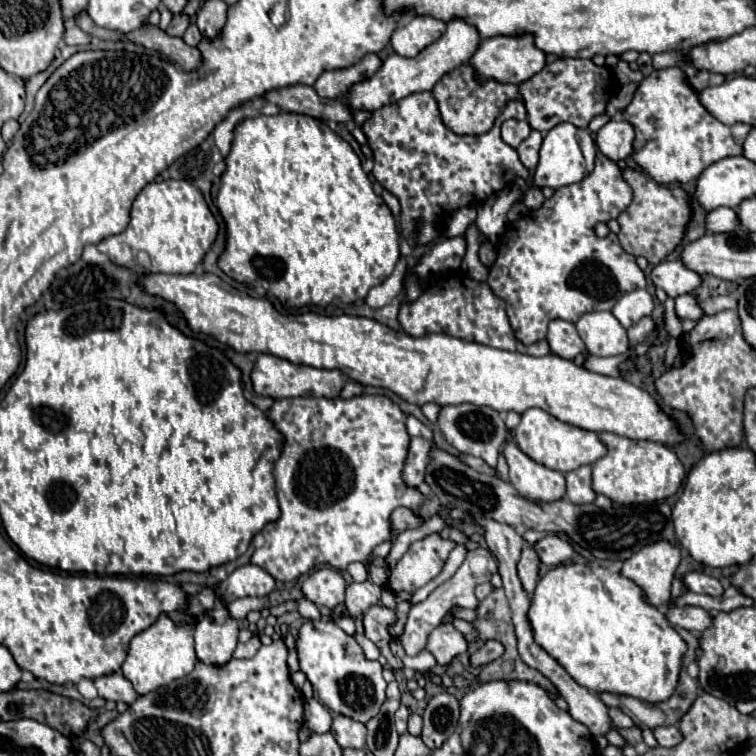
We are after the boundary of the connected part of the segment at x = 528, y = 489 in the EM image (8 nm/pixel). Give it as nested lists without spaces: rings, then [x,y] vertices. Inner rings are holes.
[[[510,430],[502,446],[502,454],[510,468],[510,482],[524,498],[534,502],[552,502],[564,498],[566,492],[564,474],[558,470],[550,470],[528,458],[514,442]]]

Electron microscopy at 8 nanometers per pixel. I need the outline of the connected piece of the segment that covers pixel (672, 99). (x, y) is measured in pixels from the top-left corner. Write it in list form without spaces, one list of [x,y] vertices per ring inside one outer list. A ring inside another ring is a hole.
[[[672,66],[654,70],[650,76],[646,76],[624,110],[624,118],[636,130],[632,158],[658,184],[672,186],[696,182],[696,178],[700,178],[700,174],[714,162],[742,154],[744,138],[752,126],[742,122],[726,126],[718,122],[712,118],[712,114],[708,114],[708,110],[704,110],[696,94],[698,92],[688,86],[686,72]]]

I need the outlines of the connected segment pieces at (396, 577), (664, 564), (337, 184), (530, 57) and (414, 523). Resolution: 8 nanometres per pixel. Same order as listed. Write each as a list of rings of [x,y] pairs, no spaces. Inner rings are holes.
[[[430,534],[420,542],[414,542],[408,552],[390,570],[386,588],[394,594],[414,592],[428,584],[440,574],[450,550],[456,542],[442,538],[440,534]]]
[[[652,542],[652,546],[644,546],[644,550],[624,560],[620,574],[638,584],[652,606],[662,606],[670,600],[670,584],[680,558],[682,550],[678,544]]]
[[[282,112],[282,114],[274,114],[274,116],[260,114],[256,118],[246,118],[234,130],[232,148],[230,148],[230,154],[224,158],[224,162],[226,162],[226,170],[220,176],[220,180],[212,186],[212,200],[226,224],[226,248],[218,258],[218,266],[222,268],[222,272],[226,276],[234,278],[236,282],[248,282],[248,284],[258,282],[266,292],[274,294],[280,302],[288,304],[290,308],[298,308],[298,306],[306,306],[306,304],[324,308],[328,304],[340,306],[344,302],[364,300],[372,286],[382,284],[392,274],[396,262],[400,260],[396,220],[394,220],[390,208],[384,204],[384,200],[374,194],[372,182],[370,182],[368,174],[362,170],[362,164],[360,164],[360,158],[356,156],[356,152],[350,148],[350,144],[346,140],[342,140],[336,132],[332,132],[326,122],[316,120],[312,116],[304,116],[304,114],[292,114],[292,112]]]
[[[516,34],[516,36],[496,36],[482,40],[480,48],[472,56],[470,64],[476,70],[478,80],[494,78],[498,82],[510,82],[520,84],[532,78],[532,74],[538,74],[546,66],[546,54],[542,50],[536,50],[532,42],[532,34]]]
[[[396,508],[392,514],[390,514],[390,528],[392,528],[392,540],[404,532],[404,530],[410,530],[410,528],[418,528],[422,524],[422,518],[418,518],[410,508]]]

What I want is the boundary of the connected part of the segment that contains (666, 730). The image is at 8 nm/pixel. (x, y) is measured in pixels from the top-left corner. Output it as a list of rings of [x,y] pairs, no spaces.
[[[676,726],[656,728],[656,730],[654,730],[654,736],[656,736],[658,744],[664,746],[664,748],[672,748],[672,746],[680,744],[680,740],[682,740],[682,734],[680,734],[680,730],[678,730]]]

